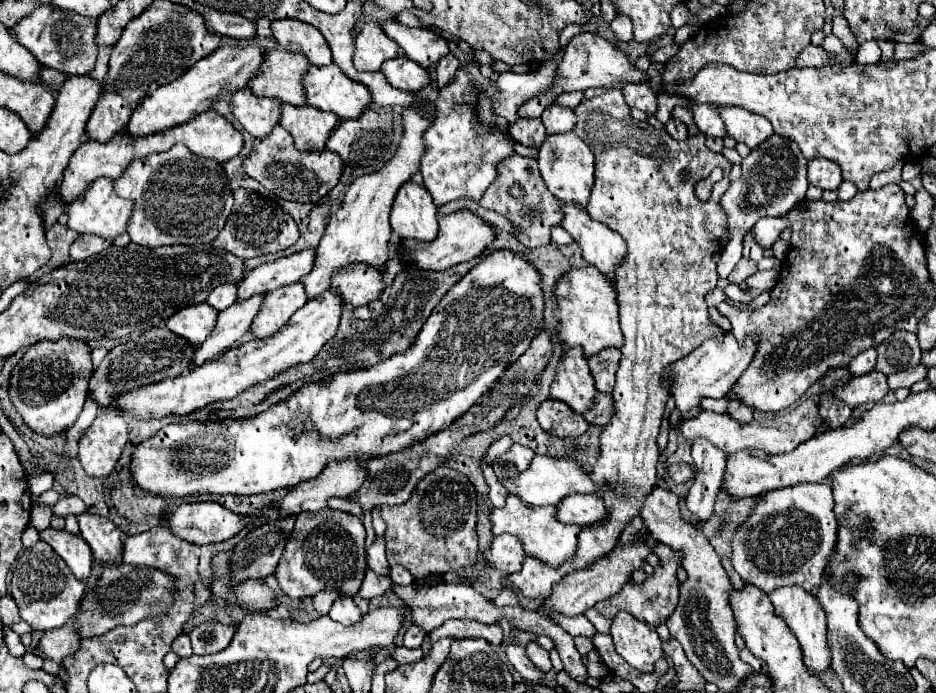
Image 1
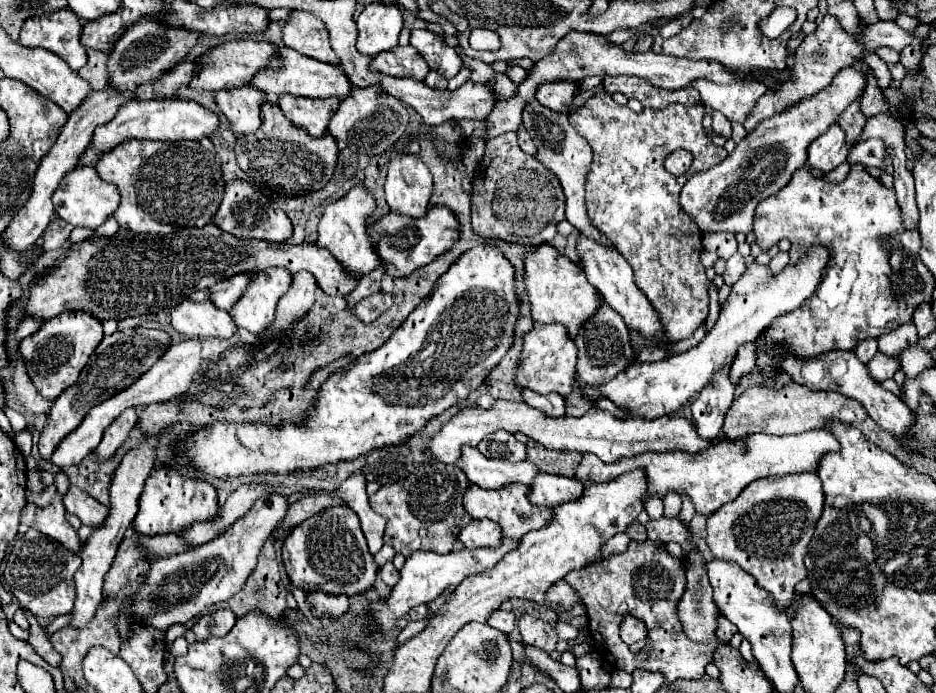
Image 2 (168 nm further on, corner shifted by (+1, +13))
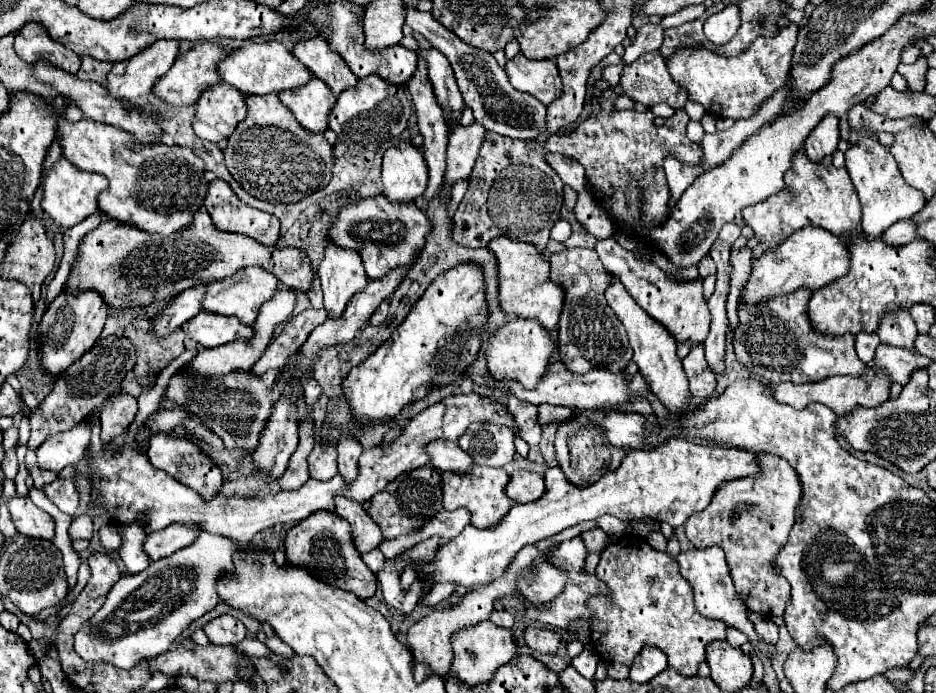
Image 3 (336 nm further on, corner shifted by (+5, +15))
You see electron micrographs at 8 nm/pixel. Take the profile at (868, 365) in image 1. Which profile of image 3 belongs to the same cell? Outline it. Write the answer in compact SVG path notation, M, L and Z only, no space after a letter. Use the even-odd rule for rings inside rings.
M859 332L855 336L855 350L857 350L857 356L865 362L865 364L871 364L873 356L875 356L875 350L877 346L881 344L879 336L875 332L867 334L867 332Z

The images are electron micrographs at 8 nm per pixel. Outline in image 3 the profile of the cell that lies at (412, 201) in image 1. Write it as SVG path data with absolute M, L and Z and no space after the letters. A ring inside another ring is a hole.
M401 140L383 154L383 194L393 202L413 202L427 188L427 164L419 148Z

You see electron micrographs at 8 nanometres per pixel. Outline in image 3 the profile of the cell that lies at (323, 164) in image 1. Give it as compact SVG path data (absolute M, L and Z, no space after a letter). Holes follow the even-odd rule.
M247 94L245 102L247 102L247 116L243 122L237 124L235 132L227 138L227 148L223 150L225 164L231 176L247 192L253 190L255 198L271 196L267 202L273 202L275 194L279 200L279 192L283 190L293 190L289 192L289 198L303 200L315 190L325 188L331 180L333 152L331 144L323 138L323 134L315 134L301 128L301 124L297 124L297 120L291 116L289 108L285 108L285 104L279 100L277 94L265 94L265 96Z

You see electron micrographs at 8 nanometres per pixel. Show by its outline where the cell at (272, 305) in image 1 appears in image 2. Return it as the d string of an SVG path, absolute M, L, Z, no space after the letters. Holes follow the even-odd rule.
M273 268L257 272L255 280L231 310L235 324L257 336L265 334L265 330L273 324L279 298L289 290L291 282L293 276L289 270Z

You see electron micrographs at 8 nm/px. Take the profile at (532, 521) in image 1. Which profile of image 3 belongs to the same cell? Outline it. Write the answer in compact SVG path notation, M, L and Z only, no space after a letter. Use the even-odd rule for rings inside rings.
M473 464L467 474L461 472L441 472L441 488L443 488L443 508L455 510L455 508L467 508L471 514L471 524L477 528L489 528L509 512L509 508L515 504L505 496L505 484L509 482L509 476L503 468L491 468L491 466L477 466Z

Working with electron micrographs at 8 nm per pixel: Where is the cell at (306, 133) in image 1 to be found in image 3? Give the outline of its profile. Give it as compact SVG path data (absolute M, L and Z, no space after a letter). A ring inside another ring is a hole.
M311 78L309 84L293 90L279 92L283 104L293 112L297 122L309 132L325 132L327 116L337 100L329 86L319 78Z

